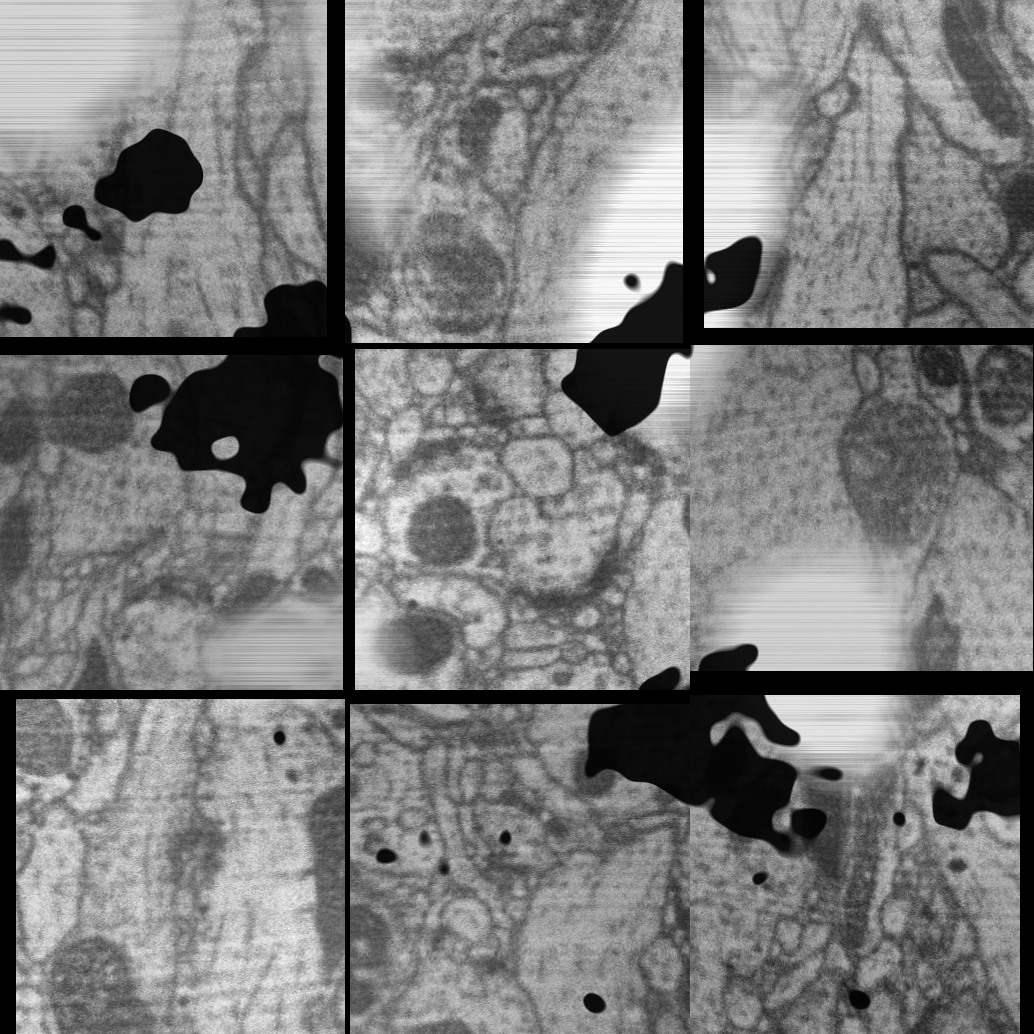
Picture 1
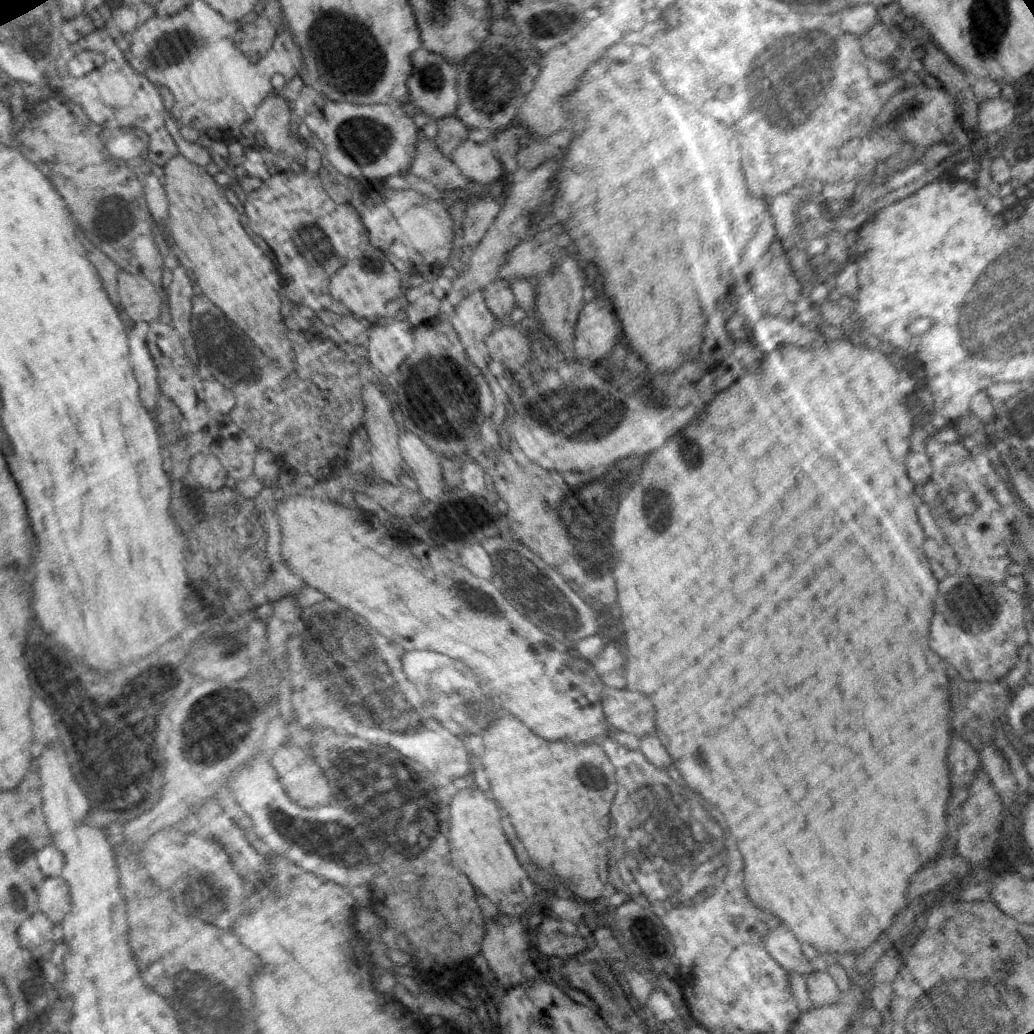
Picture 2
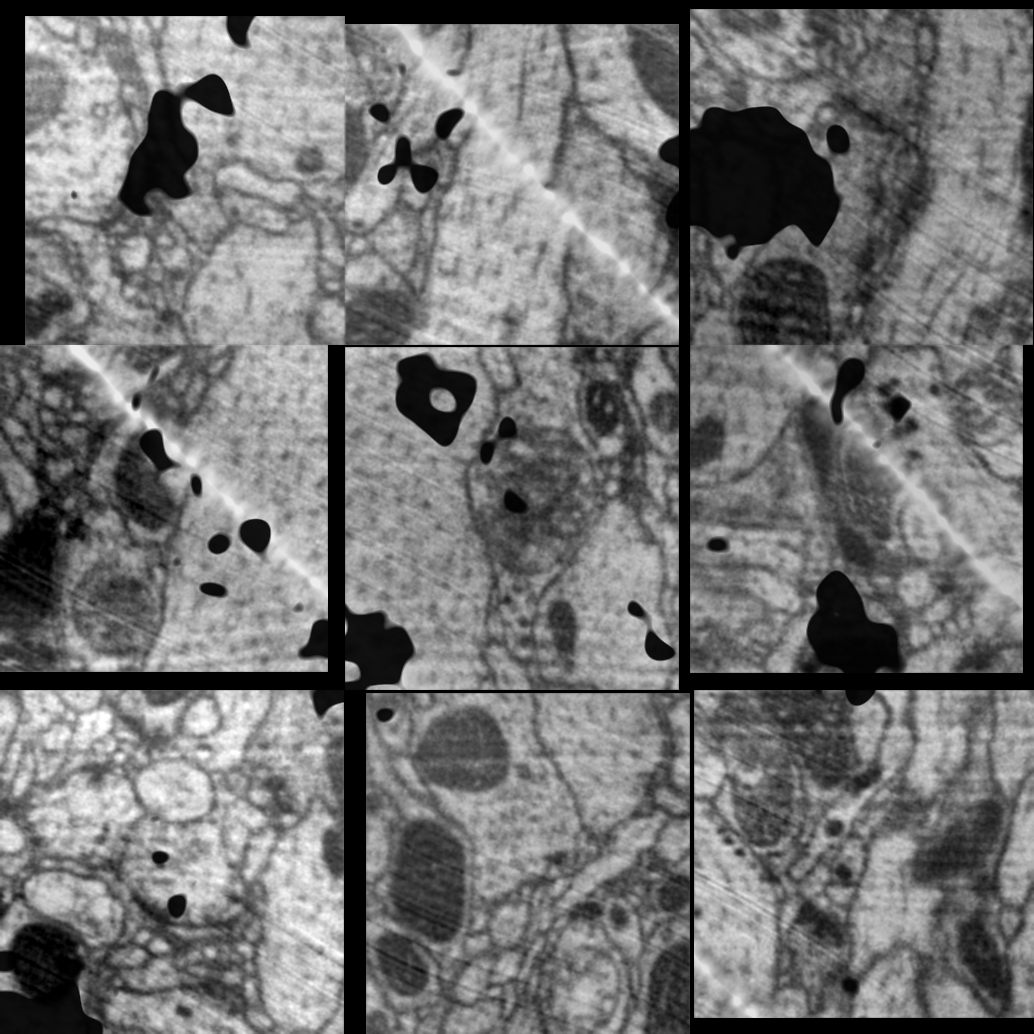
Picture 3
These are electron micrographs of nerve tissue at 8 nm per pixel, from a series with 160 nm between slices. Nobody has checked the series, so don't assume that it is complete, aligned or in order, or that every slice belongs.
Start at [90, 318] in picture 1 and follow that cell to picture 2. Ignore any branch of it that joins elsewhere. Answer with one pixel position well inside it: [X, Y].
[207, 471]

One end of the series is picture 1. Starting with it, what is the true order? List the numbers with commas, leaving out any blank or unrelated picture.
1, 3, 2

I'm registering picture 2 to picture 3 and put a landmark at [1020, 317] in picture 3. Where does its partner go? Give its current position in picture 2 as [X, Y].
[187, 972]

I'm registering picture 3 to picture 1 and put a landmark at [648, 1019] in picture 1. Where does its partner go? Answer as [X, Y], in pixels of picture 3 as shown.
[657, 724]

